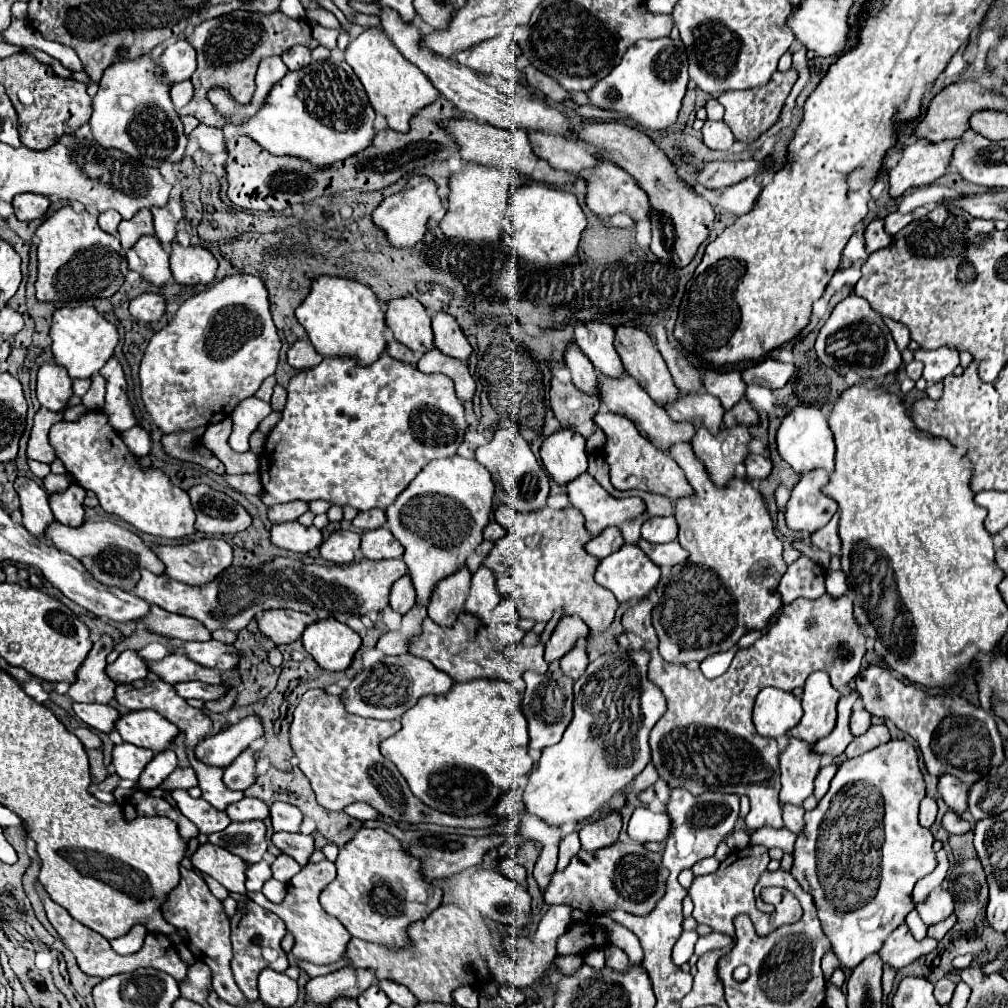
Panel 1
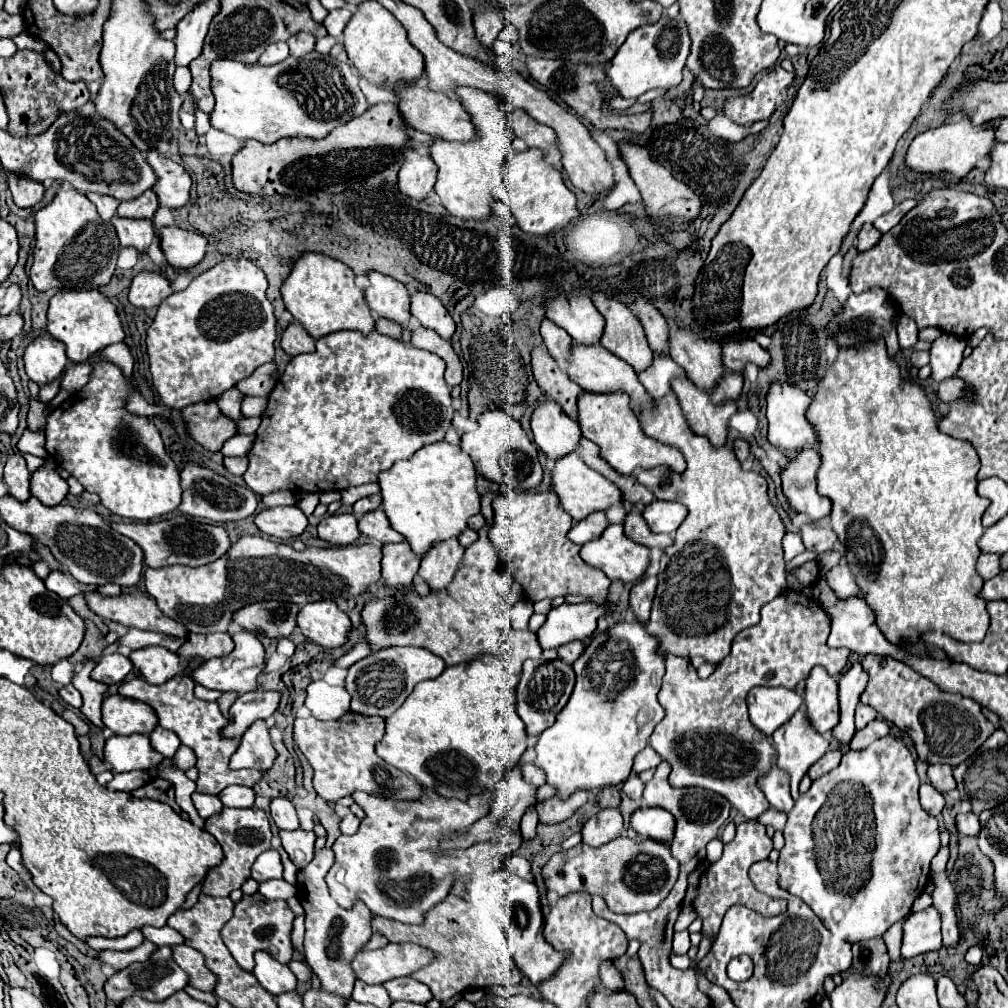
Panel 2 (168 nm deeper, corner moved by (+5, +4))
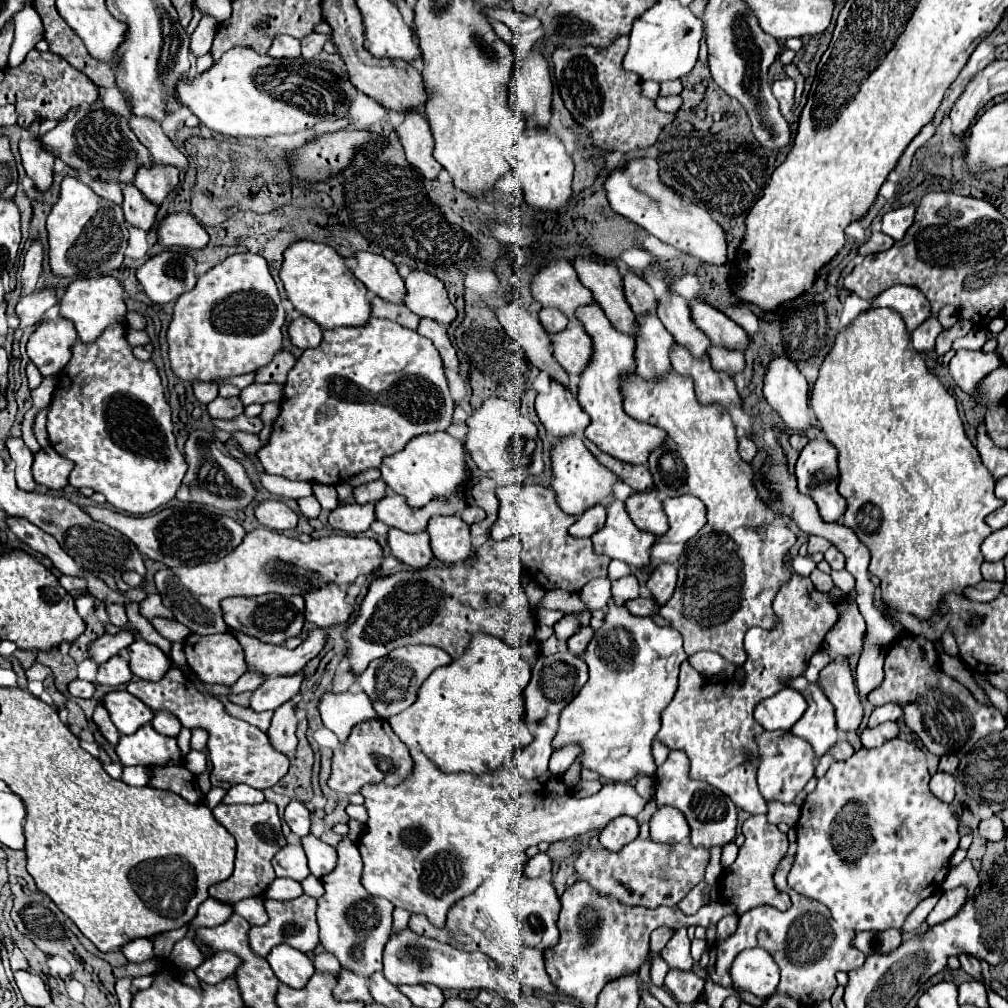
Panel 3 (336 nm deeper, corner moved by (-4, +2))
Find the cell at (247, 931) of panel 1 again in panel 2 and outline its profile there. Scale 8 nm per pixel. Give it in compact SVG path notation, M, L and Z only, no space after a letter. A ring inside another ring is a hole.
M260 893L244 895L242 901L238 901L234 907L234 917L222 929L222 941L244 971L254 969L256 951L266 951L276 961L288 963L294 953L292 943L290 943L292 921L294 921L294 913L288 909L286 901L268 901Z

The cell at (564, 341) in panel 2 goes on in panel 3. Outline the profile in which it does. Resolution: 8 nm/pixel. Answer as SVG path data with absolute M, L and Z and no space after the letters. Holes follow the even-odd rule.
M541 309L539 321L547 333L559 333L567 327L567 317L559 309Z

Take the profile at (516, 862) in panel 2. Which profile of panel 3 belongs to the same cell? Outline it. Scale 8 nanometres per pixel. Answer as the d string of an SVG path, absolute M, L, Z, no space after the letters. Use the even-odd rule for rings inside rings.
M539 853L527 861L527 865L525 865L527 877L541 877L545 873L551 873L551 859L547 853Z

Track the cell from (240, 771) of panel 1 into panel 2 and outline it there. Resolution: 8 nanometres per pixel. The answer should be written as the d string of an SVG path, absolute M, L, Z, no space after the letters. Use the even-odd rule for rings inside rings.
M256 721L250 725L250 729L242 735L240 747L230 759L232 769L256 769L256 771L268 771L272 767L272 761L276 757L274 747L270 745L268 727L262 721Z

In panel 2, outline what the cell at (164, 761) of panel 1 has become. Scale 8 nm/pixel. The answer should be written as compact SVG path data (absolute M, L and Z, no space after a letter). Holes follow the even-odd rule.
M156 727L150 733L150 743L152 743L152 749L158 751L162 757L174 757L176 751L180 749L180 741L176 739L176 735L162 727Z

